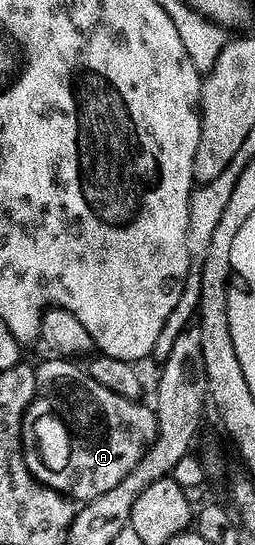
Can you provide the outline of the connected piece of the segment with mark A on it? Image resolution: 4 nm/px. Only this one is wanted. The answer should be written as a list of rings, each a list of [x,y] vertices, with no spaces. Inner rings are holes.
[[[57,356],[51,359],[42,370],[40,366],[40,393],[22,417],[22,455],[37,482],[75,503],[85,504],[115,488],[144,457],[157,436],[157,416],[149,405],[141,406],[141,401],[108,392],[104,384],[96,384],[81,365]]]

